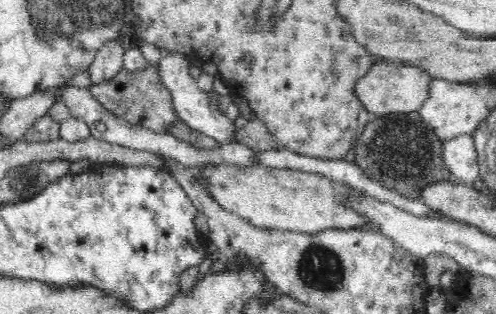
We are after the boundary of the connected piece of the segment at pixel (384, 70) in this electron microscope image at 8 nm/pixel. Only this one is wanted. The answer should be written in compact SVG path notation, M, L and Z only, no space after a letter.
M385 60L383 64L367 72L357 85L355 94L361 100L362 107L371 112L371 116L391 112L407 113L419 111L429 93L432 83L431 74L421 66L411 66L401 60Z

